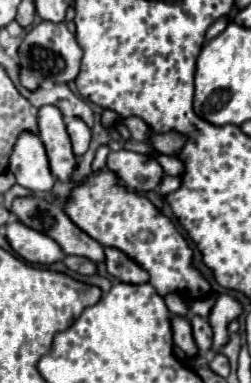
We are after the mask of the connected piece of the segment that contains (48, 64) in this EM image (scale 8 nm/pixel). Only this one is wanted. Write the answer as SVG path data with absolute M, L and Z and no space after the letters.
M42 20L36 24L20 42L18 48L18 60L20 60L20 84L34 92L34 88L40 88L44 80L50 80L54 84L68 84L74 80L80 72L80 60L82 60L82 48L76 42L76 36L66 28L64 22L46 22Z

